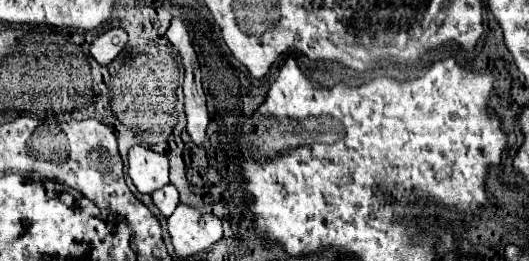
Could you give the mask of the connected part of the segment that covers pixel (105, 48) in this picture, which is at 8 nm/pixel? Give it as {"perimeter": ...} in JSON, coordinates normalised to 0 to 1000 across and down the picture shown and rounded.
{"perimeter":[[[216,103],[193,126],[185,149],[178,149],[170,180],[170,211],[181,226],[181,241],[208,249],[223,218],[223,203],[238,180],[238,165],[242,165],[238,119],[227,103]]]}

